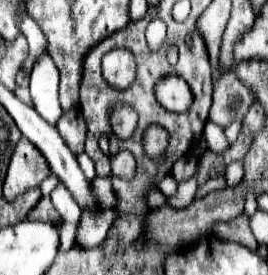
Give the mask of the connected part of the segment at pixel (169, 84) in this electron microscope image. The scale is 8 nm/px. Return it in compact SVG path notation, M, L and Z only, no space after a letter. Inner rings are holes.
M178 75L160 79L156 85L156 97L168 111L175 113L188 111L194 103L190 85L184 79L178 79Z

